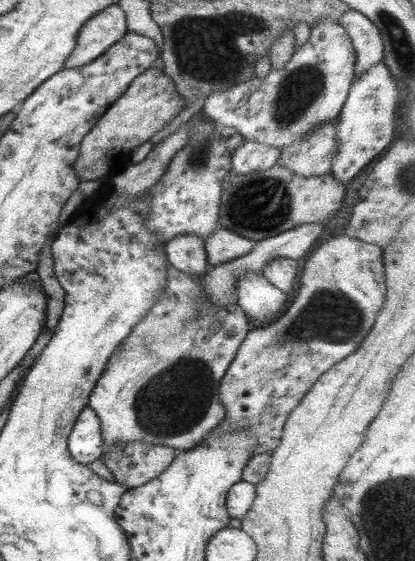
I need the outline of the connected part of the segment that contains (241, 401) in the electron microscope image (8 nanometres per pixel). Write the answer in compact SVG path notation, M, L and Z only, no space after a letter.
M345 235L317 247L304 263L303 273L299 277L298 295L291 301L291 305L273 323L253 328L245 334L236 356L219 380L218 398L224 407L223 419L196 445L201 446L209 439L219 438L226 431L242 431L255 444L251 454L271 455L279 446L289 412L326 369L353 353L369 333L386 294L382 265L381 247Z

